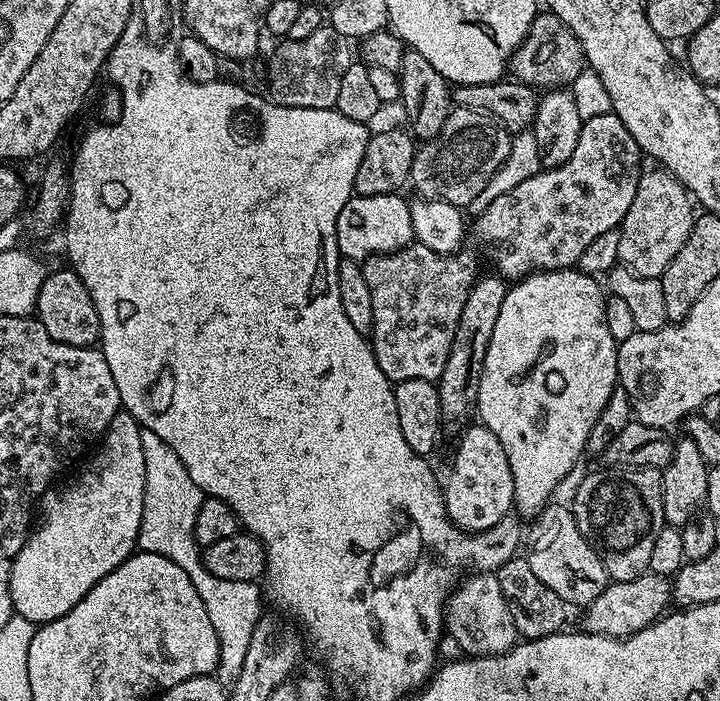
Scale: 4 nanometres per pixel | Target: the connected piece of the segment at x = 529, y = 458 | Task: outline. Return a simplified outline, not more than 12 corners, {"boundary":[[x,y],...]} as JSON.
{"boundary":[[605,289],[505,291],[479,423],[535,518],[618,387]]}

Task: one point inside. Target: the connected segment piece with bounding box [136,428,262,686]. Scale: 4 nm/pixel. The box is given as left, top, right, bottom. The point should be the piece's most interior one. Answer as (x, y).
(170, 504)

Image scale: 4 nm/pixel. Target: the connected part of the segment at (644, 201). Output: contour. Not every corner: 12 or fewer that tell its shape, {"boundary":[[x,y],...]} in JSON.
{"boundary":[[645,171],[618,229],[619,263],[659,278],[690,238],[694,201]]}

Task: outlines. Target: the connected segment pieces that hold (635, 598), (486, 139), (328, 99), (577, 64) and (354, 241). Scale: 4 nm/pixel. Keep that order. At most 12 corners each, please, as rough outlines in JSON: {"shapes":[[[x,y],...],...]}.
{"shapes":[[[669,577],[612,582],[584,609],[583,631],[623,638],[665,615]],[[453,107],[417,147],[417,197],[463,209],[510,154],[493,117]],[[322,26],[281,39],[268,60],[273,104],[335,108],[353,45]],[[536,15],[510,72],[536,90],[571,86],[584,51],[558,17]],[[403,195],[348,199],[338,214],[343,259],[363,262],[413,243]]]}

